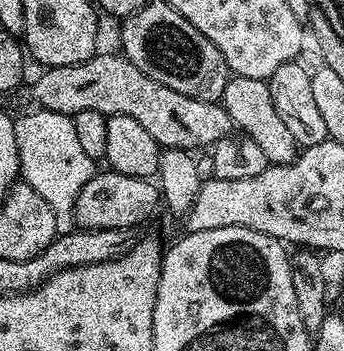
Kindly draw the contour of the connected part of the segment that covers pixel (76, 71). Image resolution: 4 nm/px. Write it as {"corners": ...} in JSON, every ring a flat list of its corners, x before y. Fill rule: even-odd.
{"corners":[[122,52,115,54,95,53,89,60,81,64,65,64,64,66,49,66,35,78,31,86,31,98,40,110,57,112,73,116,77,112,101,112,108,116,133,116,149,136,163,150,198,151,200,148,210,148,222,138,232,133,231,117,219,102,197,100,193,96,185,96,181,92,173,92,173,88,165,88,165,84,157,84,153,76,145,76,137,64,130,62]]}

